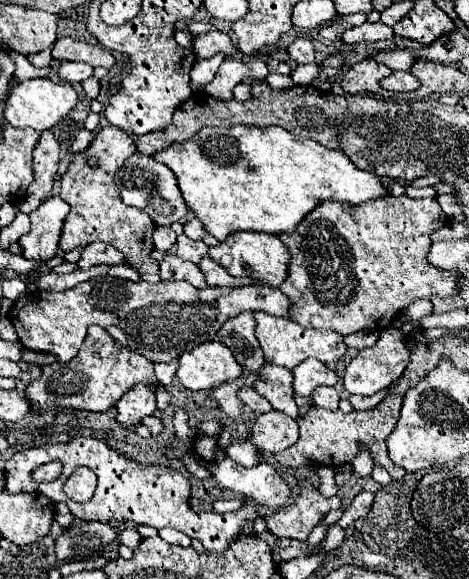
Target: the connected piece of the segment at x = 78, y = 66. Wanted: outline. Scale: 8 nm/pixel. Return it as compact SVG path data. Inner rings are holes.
M64 61L58 67L58 77L68 83L82 83L84 79L92 77L92 67L86 63L76 63L76 61Z

